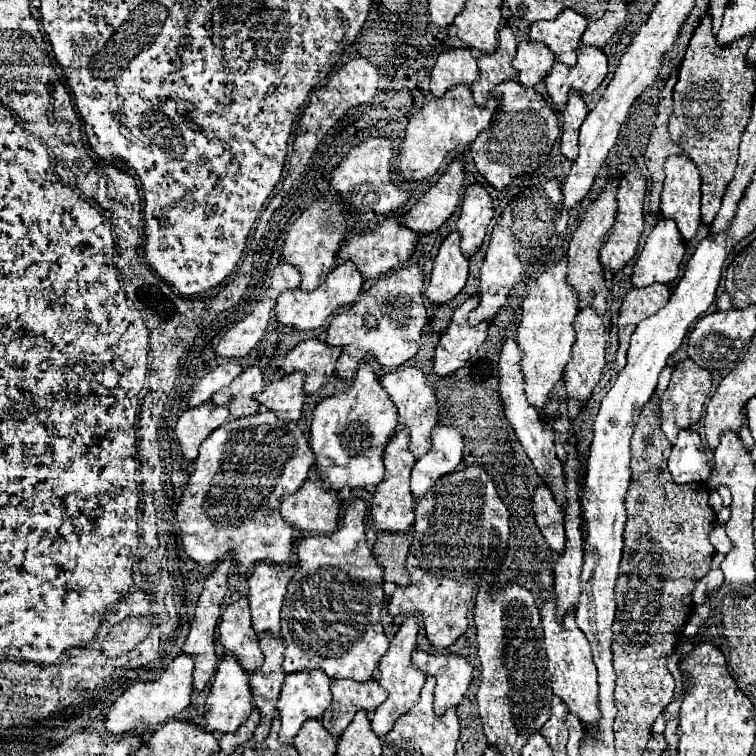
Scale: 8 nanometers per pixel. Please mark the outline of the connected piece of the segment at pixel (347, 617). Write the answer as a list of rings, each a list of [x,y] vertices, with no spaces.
[[[355,499],[345,511],[341,529],[331,535],[309,535],[297,545],[299,575],[293,577],[281,609],[285,673],[323,669],[331,679],[369,681],[389,647],[379,621],[383,567],[365,541],[365,511],[367,503]]]

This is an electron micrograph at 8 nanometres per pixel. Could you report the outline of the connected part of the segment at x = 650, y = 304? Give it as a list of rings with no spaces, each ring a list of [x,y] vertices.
[[[651,285],[643,289],[631,289],[623,299],[619,309],[619,351],[617,351],[617,371],[625,367],[625,355],[629,349],[629,337],[641,319],[655,315],[669,301],[667,285]]]

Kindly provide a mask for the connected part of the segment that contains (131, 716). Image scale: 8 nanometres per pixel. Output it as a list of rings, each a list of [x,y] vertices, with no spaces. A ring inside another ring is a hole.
[[[179,653],[171,661],[171,665],[161,673],[161,677],[153,681],[137,681],[121,697],[117,697],[111,711],[107,713],[105,727],[111,735],[121,735],[141,725],[165,723],[191,703],[191,695],[193,695],[193,657],[187,653]]]

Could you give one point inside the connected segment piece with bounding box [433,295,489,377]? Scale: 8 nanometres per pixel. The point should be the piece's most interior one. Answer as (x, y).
(459, 341)

